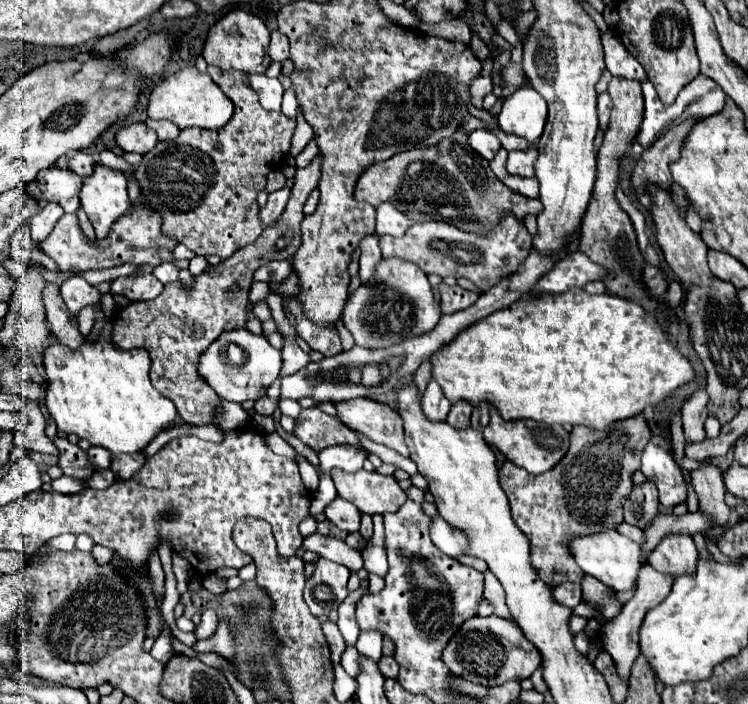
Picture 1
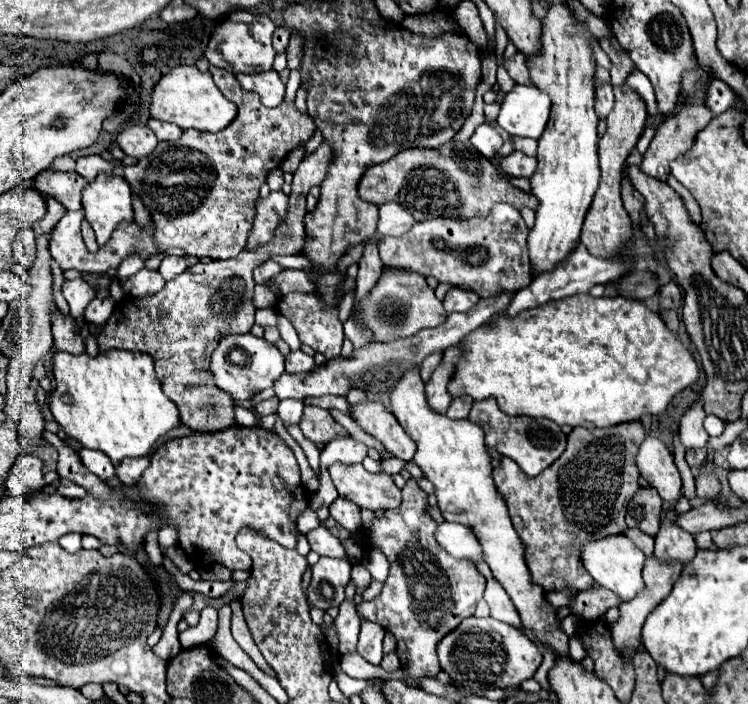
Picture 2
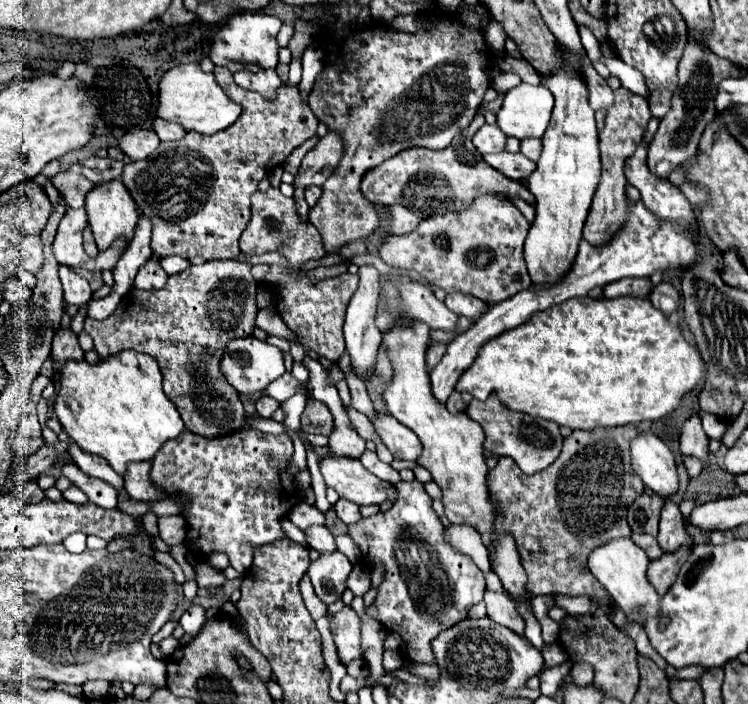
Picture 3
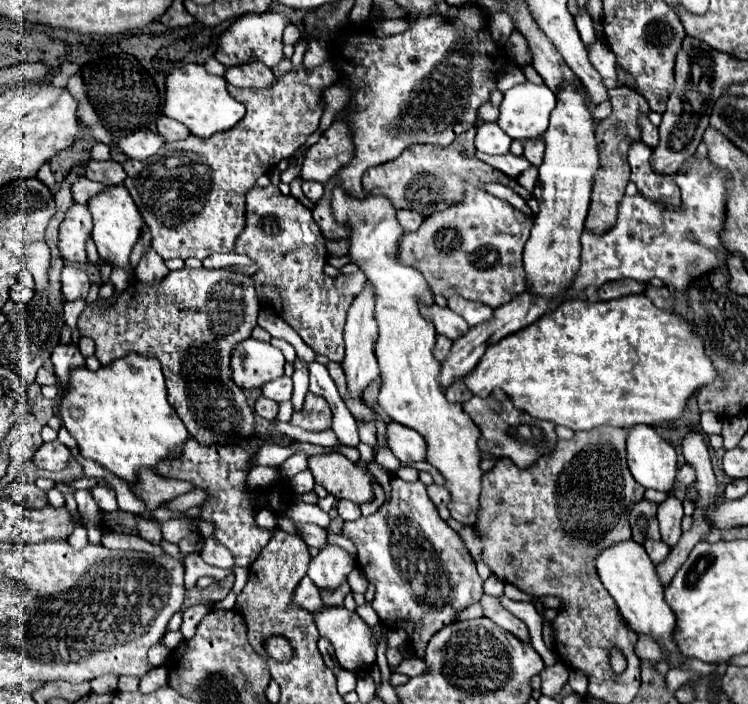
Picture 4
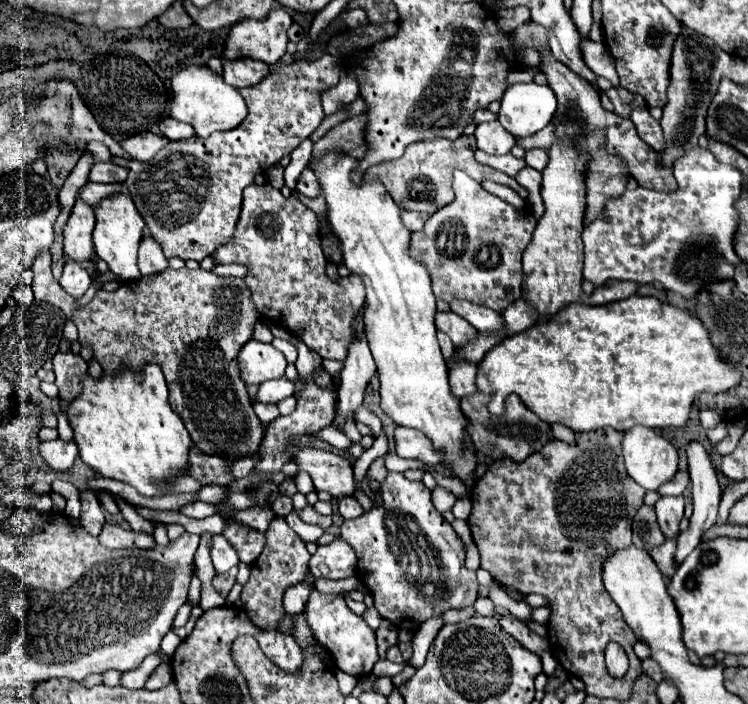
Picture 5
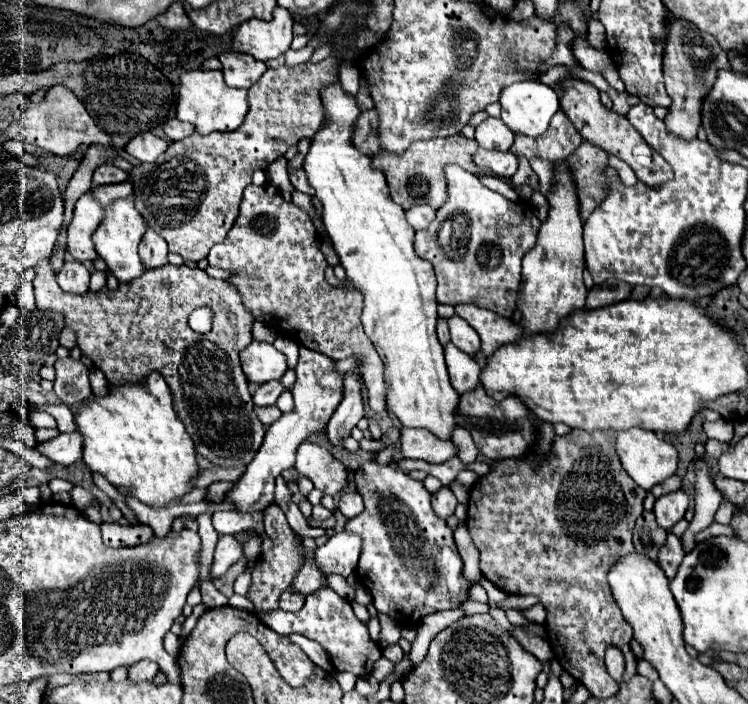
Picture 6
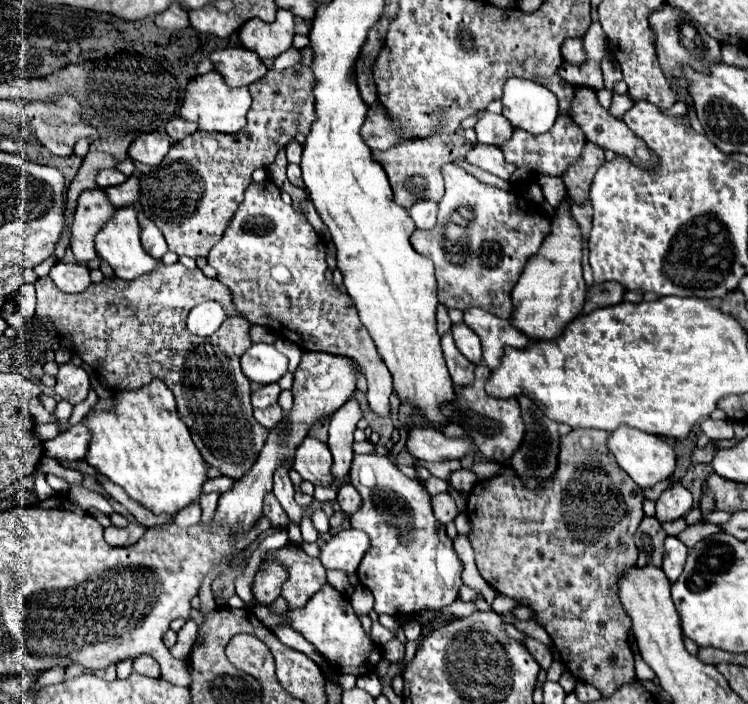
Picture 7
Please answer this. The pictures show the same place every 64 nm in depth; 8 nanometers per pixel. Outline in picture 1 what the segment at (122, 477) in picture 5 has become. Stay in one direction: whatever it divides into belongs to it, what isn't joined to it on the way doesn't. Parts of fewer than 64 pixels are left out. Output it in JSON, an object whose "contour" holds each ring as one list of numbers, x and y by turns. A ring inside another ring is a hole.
{"contour":[[112,320,104,322,102,332,94,342,84,340,84,344,78,350,72,350,64,344,50,344,44,350,44,370,46,370,46,408,50,416,56,420,56,426,62,434,76,434,78,438,90,440,92,446,108,448,112,454,132,454,148,446,148,442,162,432,170,422,176,420,178,412,174,404,156,392,156,388,150,382,150,356,144,348,120,350,112,342]]}

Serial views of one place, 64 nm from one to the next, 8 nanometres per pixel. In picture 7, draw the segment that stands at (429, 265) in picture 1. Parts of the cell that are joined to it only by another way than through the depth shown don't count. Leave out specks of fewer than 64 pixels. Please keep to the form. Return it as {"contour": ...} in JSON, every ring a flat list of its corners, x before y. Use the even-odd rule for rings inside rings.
{"contour":[[444,164,442,174,446,194,440,202,438,222,432,230,414,230,412,246,436,266,440,304,458,310,478,306,498,318,510,318,512,288,528,256,536,254,550,232,550,220,536,212,536,206,522,194,518,196,516,188,504,192,482,184,456,164]]}

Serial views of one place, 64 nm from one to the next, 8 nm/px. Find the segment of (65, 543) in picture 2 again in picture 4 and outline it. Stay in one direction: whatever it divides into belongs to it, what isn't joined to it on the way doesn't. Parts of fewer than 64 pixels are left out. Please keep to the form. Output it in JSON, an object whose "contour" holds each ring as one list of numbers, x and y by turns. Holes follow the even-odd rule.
{"contour":[[76,526,76,530,68,536,68,544,72,546,72,548,76,548,76,550,82,550,86,544,88,544,88,540,86,540,86,529,82,528,82,526]]}

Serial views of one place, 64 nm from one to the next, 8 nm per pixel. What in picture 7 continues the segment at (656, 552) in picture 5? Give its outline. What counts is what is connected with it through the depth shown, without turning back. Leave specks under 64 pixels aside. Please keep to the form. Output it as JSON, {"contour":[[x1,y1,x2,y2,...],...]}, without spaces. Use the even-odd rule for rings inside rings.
{"contour":[[668,536,666,544,664,544,664,562,662,562,662,570,668,576,670,582,676,582,676,578,680,576,682,568,684,568,684,560,688,556,688,548,676,538,676,536]]}

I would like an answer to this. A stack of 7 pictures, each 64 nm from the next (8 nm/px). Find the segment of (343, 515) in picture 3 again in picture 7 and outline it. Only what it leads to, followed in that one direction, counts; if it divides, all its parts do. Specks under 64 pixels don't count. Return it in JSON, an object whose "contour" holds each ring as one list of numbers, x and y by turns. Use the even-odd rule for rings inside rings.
{"contour":[[344,484,344,486,340,486,340,490,338,490,338,504,340,504,340,508,342,508,342,512,344,514,354,514,358,508,360,508,360,504,362,504,362,498,360,498,360,494,358,494,358,490,352,486,352,484]]}

